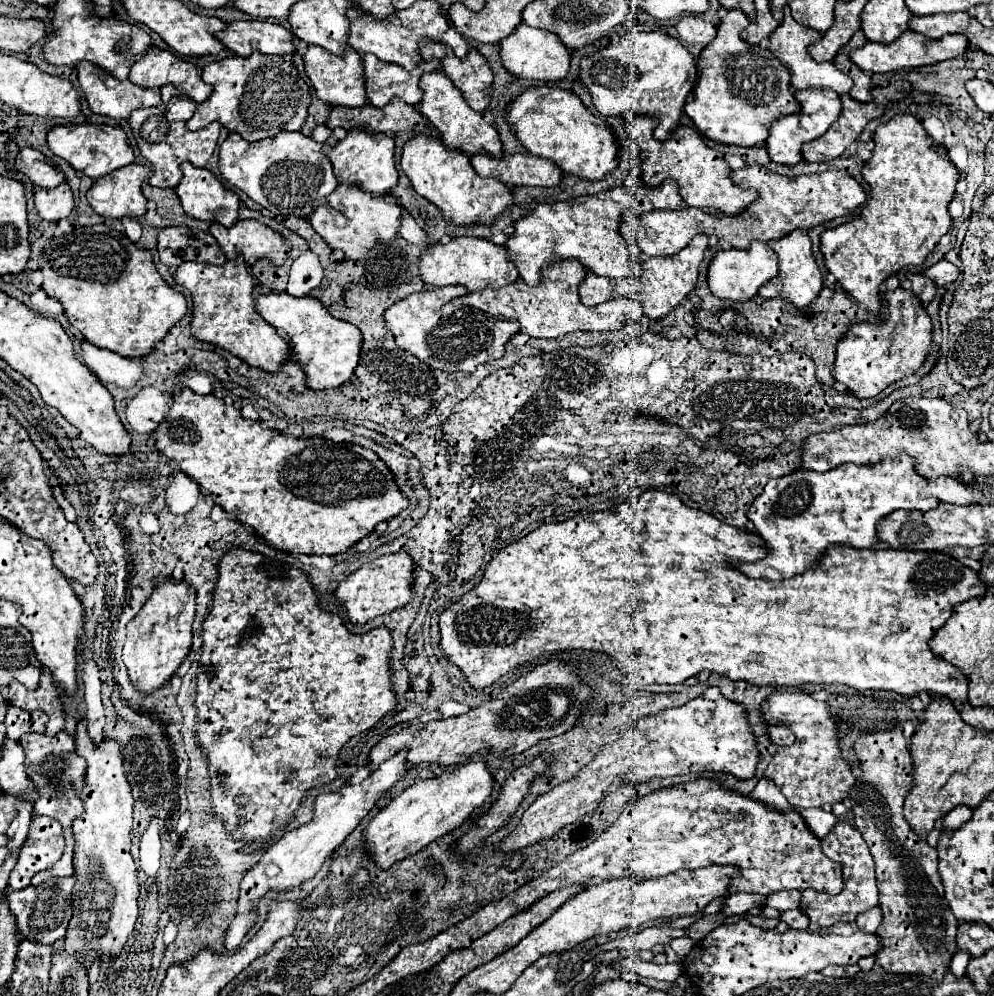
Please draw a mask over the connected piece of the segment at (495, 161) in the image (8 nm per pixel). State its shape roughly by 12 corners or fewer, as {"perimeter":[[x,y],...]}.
{"perimeter":[[531,153],[471,157],[481,177],[553,187],[563,171]]}

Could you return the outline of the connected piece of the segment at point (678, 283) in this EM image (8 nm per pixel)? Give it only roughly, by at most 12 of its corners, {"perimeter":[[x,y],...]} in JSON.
{"perimeter":[[635,209],[621,227],[633,275],[587,273],[583,305],[639,301],[661,319],[693,291],[707,235],[671,257],[647,259],[633,241]]}

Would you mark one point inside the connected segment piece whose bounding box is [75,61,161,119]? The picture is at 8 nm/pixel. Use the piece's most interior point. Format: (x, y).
(106, 95)

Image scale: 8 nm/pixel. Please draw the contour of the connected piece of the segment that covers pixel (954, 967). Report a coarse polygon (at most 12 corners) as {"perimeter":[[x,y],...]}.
{"perimeter":[[957,951],[951,959],[955,977],[963,977],[971,957]]}

